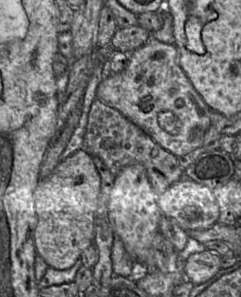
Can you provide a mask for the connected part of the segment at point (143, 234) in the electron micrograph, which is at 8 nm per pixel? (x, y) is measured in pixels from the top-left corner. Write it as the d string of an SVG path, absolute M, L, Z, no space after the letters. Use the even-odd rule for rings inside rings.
M127 165L115 176L109 199L109 222L114 235L122 240L126 252L135 262L145 262L152 240L159 232L162 213L157 197L143 165Z

